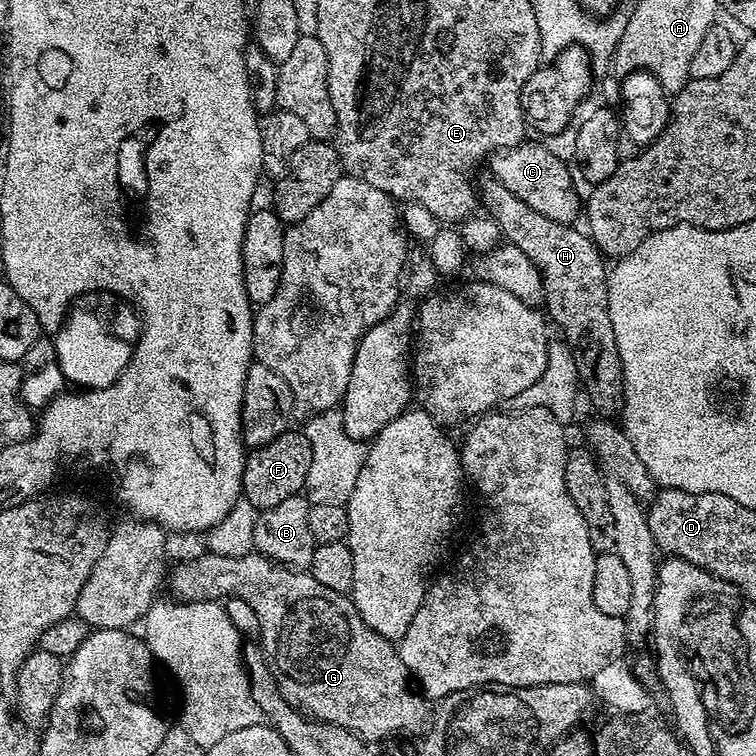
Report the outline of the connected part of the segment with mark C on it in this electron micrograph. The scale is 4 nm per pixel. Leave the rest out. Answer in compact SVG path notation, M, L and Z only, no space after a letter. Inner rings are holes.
M531 142L519 144L517 148L499 153L491 164L491 171L502 182L502 186L506 186L510 194L522 198L526 206L538 210L538 214L546 214L546 218L559 224L572 224L579 212L581 215L582 196L576 193L576 184L572 181L567 166L546 145Z

